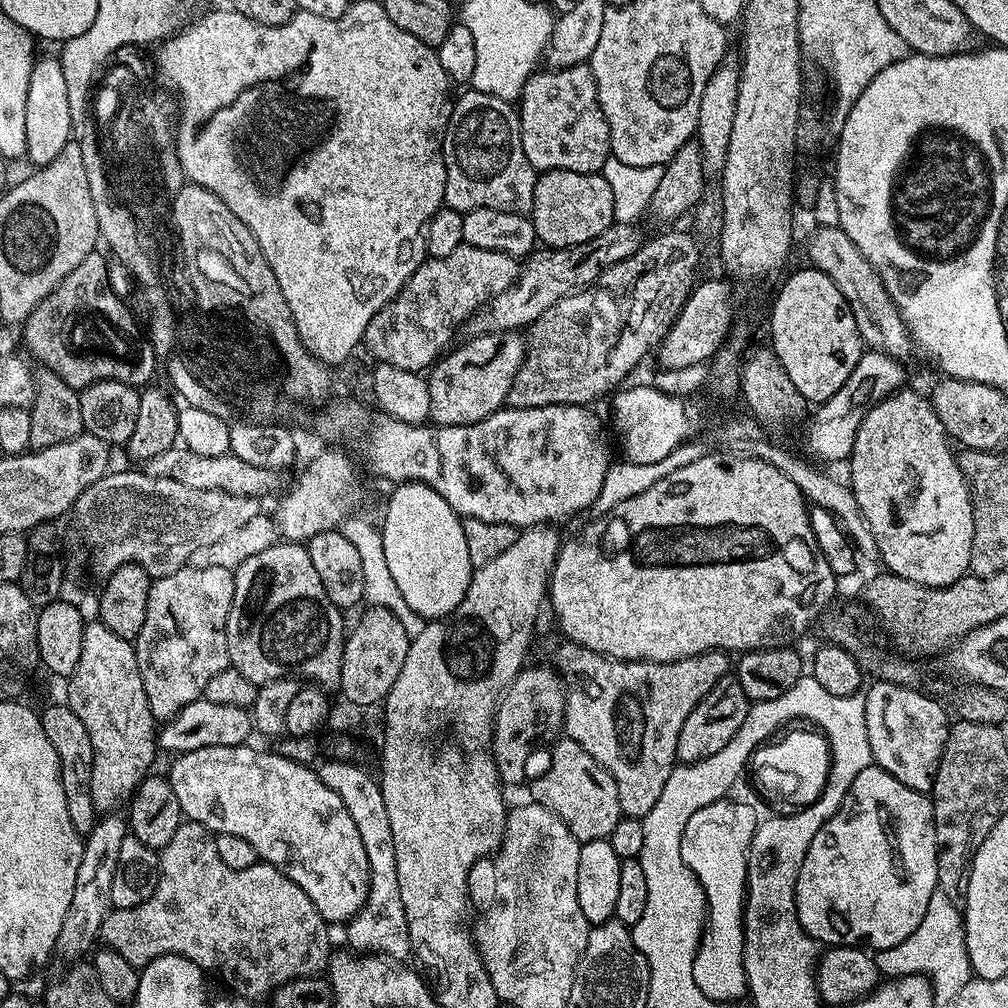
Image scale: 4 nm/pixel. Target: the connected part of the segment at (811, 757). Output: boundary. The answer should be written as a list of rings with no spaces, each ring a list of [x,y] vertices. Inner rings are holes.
[[[792,712],[774,726],[774,732],[758,740],[742,760],[742,766],[768,790],[784,792],[798,806],[810,800],[814,806],[824,798],[836,766],[836,752],[830,732],[824,724],[804,712]]]

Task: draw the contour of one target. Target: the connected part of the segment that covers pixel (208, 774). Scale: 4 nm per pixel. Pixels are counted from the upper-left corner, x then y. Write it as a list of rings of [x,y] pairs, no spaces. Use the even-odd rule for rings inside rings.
[[[242,743],[238,746],[202,746],[202,750],[190,750],[189,752],[179,753],[173,759],[176,761],[173,762],[172,769],[166,772],[166,779],[170,782],[170,786],[174,790],[174,798],[178,798],[178,806],[180,807],[181,813],[194,823],[206,826],[209,832],[213,834],[234,835],[244,840],[251,848],[251,851],[263,863],[272,864],[280,872],[285,872],[308,895],[310,902],[314,902],[314,906],[322,914],[324,921],[333,922],[332,920],[341,920],[341,922],[347,922],[351,920],[352,917],[360,913],[364,903],[368,901],[369,871],[367,850],[362,844],[358,827],[355,826],[354,818],[350,816],[350,811],[346,810],[346,806],[338,794],[320,781],[319,775],[309,765],[299,764],[288,758],[282,758],[271,750],[259,752],[256,748],[248,747],[249,745],[247,743]]]

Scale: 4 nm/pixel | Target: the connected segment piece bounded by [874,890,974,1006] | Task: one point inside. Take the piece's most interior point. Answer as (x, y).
(937, 950)

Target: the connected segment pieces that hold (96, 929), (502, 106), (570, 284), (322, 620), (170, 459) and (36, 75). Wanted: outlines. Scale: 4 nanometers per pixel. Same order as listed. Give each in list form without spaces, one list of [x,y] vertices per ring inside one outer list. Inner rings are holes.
[[[109,813],[101,817],[91,832],[87,833],[82,860],[79,862],[78,876],[75,879],[74,895],[66,910],[62,930],[56,939],[56,949],[60,954],[80,958],[99,939],[101,924],[111,911],[110,886],[118,866],[119,851],[128,835],[127,819],[119,813]]]
[[[467,90],[455,97],[452,114],[458,119],[442,141],[446,166],[444,204],[463,213],[479,208],[531,213],[536,203],[538,173],[526,158],[526,150],[522,150],[517,109],[502,98]]]
[[[612,223],[605,232],[598,234],[585,244],[573,248],[550,248],[540,246],[523,261],[520,275],[502,294],[490,298],[470,319],[464,321],[462,332],[465,337],[485,336],[495,332],[514,332],[527,329],[550,306],[562,298],[590,288],[610,266],[630,258],[645,243],[646,236],[639,232],[636,224]]]
[[[278,542],[274,546],[270,546],[270,550],[262,550],[262,554],[254,554],[254,558],[246,558],[246,562],[238,565],[234,573],[233,604],[230,606],[228,625],[226,626],[229,665],[236,668],[239,673],[244,674],[250,682],[257,686],[295,673],[295,668],[301,668],[302,671],[309,672],[316,679],[313,681],[320,682],[320,679],[324,679],[329,680],[332,686],[339,685],[342,654],[344,653],[344,641],[346,639],[346,624],[344,628],[344,620],[340,617],[343,616],[341,609],[337,608],[334,602],[330,602],[330,598],[322,586],[322,578],[318,578],[318,570],[314,570],[314,562],[310,562],[310,554],[307,547],[300,542]]]
[[[177,444],[170,450],[166,450],[165,453],[145,461],[144,470],[151,476],[170,478],[171,481],[180,482],[182,485],[194,489],[220,489],[226,493],[257,498],[263,497],[262,494],[270,491],[276,484],[276,478],[278,478],[277,471],[252,466],[232,453],[211,458],[197,454],[181,444]]]
[[[55,55],[37,59],[32,66],[30,74],[30,86],[26,90],[26,144],[28,146],[27,159],[33,160],[33,165],[43,166],[54,162],[54,158],[58,158],[58,154],[62,154],[62,146],[66,146],[66,142],[73,139],[74,126],[72,130],[72,120],[74,114],[70,110],[70,94],[66,86],[66,74],[62,70],[59,59]]]

